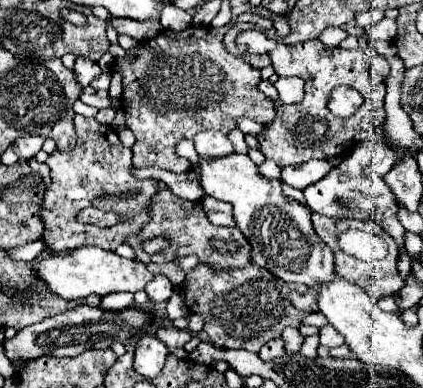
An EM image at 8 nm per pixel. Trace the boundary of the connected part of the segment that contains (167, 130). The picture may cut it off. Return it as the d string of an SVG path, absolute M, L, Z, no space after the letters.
M188 26L182 32L164 30L152 40L144 40L138 46L126 52L124 60L116 60L112 64L114 70L122 74L122 108L126 114L126 126L134 132L136 144L134 152L134 166L156 166L170 172L186 172L190 170L190 162L186 158L176 156L174 146L182 138L192 138L200 130L220 130L230 132L236 128L236 118L246 116L258 124L268 124L274 120L274 104L262 92L258 92L256 84L260 82L260 70L246 64L240 56L230 54L224 44L222 36L228 32L226 26L212 28L212 26Z

